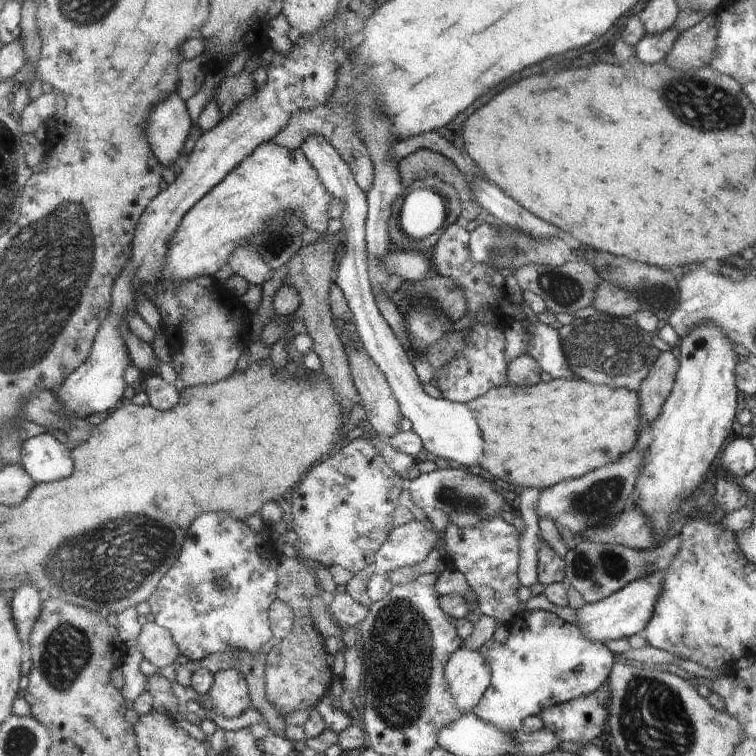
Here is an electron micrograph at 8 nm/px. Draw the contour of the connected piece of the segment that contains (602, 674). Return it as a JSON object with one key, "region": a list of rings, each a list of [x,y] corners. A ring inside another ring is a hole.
{"region":[[[542,609],[525,610],[508,626],[508,638],[500,643],[492,638],[480,648],[491,666],[491,686],[476,704],[473,714],[504,732],[518,732],[525,719],[539,715],[544,708],[564,704],[596,692],[615,666],[610,650],[592,642],[576,624],[563,621],[557,614]]]}

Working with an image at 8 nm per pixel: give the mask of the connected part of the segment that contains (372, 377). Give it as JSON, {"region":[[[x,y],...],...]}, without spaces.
{"region":[[[360,343],[350,350],[348,348],[348,356],[350,356],[350,367],[351,374],[353,378],[353,383],[355,384],[358,394],[360,394],[360,402],[366,412],[368,422],[372,424],[372,428],[376,430],[377,434],[382,437],[390,438],[394,434],[398,434],[400,428],[398,428],[398,423],[400,422],[402,416],[399,410],[398,402],[388,386],[384,374],[378,370],[378,366],[374,364],[374,361],[367,354],[366,350],[360,346]]]}

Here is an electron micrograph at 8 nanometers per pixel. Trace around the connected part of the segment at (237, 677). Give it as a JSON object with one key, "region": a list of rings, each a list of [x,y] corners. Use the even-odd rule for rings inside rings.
{"region":[[[219,670],[213,674],[214,684],[207,692],[213,711],[226,717],[240,716],[251,707],[246,679],[238,670]]]}

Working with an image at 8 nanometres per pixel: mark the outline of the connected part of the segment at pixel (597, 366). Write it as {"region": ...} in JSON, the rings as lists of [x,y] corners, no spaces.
{"region":[[[602,312],[596,316],[572,320],[570,324],[558,329],[558,332],[563,338],[568,366],[576,377],[612,388],[638,392],[642,380],[648,376],[652,364],[660,354],[660,350],[652,344],[654,334],[642,330],[631,317],[614,318]]]}

